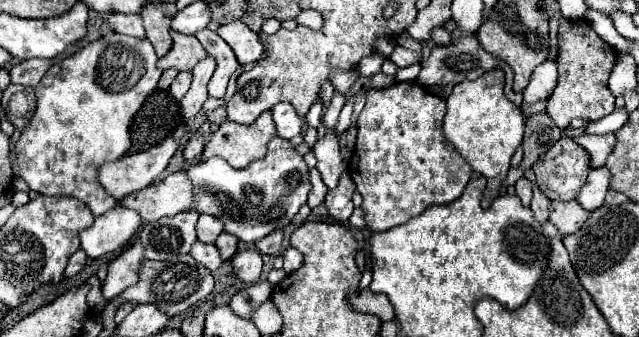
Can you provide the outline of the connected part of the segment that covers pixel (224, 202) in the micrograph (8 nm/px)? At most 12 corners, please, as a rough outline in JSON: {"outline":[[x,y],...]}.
{"outline":[[274,137],[246,169],[190,165],[196,211],[256,243],[284,229],[312,189],[308,165]]}

